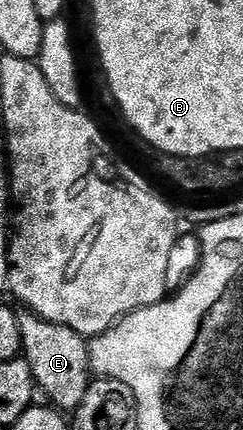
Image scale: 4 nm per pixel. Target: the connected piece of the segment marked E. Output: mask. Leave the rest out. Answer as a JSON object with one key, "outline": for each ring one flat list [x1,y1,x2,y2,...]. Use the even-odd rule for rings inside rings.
{"outline":[[20,311,19,322,23,347,21,356,27,361,35,379,35,386,49,394,51,404,56,409,67,414,74,413,85,398,87,387,93,379,88,341,81,334,69,330,69,326,43,320,34,312]]}

